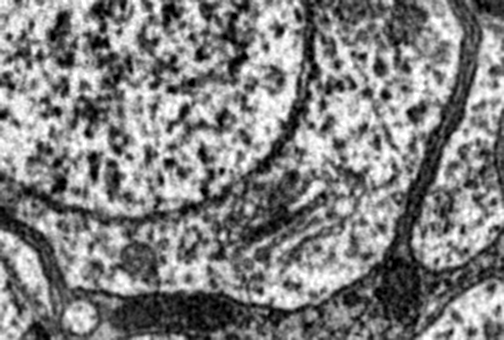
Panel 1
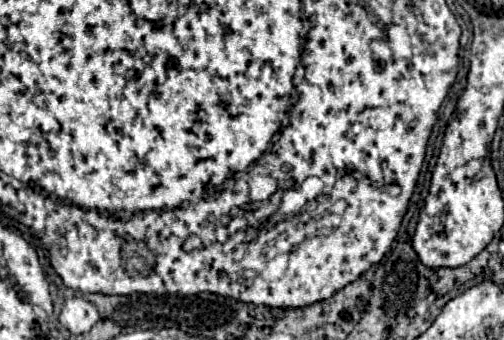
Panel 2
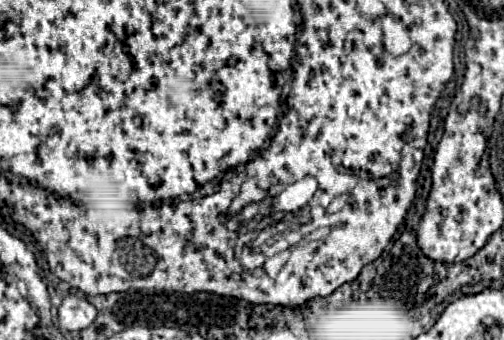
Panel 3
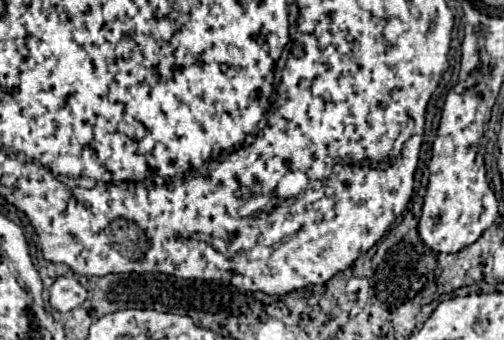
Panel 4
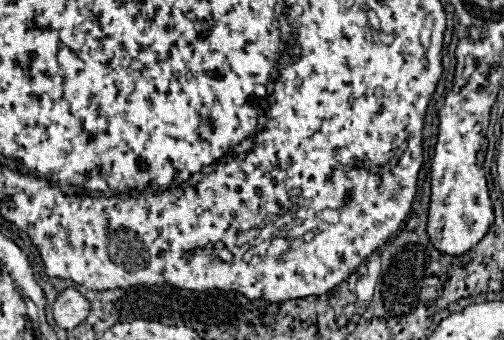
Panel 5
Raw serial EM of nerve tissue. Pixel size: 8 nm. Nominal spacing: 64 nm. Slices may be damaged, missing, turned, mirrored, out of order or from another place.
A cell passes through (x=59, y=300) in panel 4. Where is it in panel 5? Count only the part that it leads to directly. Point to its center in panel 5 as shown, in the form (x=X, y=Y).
(x=72, y=308)

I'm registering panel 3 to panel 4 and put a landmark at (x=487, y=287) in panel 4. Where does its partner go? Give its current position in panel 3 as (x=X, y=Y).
(x=493, y=291)

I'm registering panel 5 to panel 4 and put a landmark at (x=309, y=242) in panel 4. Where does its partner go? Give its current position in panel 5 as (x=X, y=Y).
(x=314, y=252)

